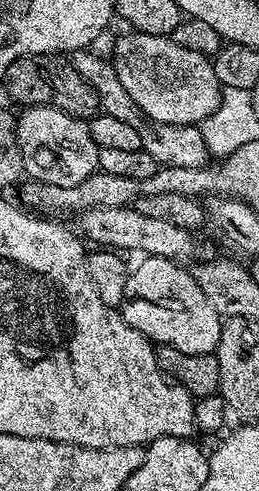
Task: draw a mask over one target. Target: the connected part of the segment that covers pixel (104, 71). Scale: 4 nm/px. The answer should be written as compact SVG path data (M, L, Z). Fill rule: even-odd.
M84 49L78 50L72 55L71 61L79 72L79 76L83 76L83 80L87 80L87 84L91 84L91 88L95 88L95 92L101 98L101 110L104 113L116 116L126 124L131 124L131 128L135 128L135 132L139 132L143 149L155 159L158 167L199 168L210 161L211 155L208 148L205 147L200 125L180 126L151 120L142 112L139 104L135 104L135 100L131 100L127 88L123 88L123 84L119 84L119 76L115 76L112 61L108 57L100 58L97 54L89 53L93 52Z

